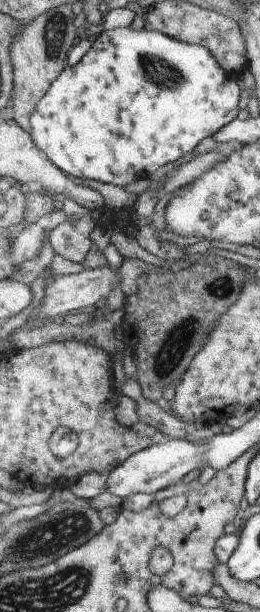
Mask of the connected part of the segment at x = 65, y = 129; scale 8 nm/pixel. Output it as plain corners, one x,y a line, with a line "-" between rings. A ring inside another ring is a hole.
117,28
105,30
94,42
90,50
74,66
65,68
59,79
49,88
47,95
39,102
38,108
31,116
32,140
53,160
53,163
62,169
67,175
81,177
85,180
112,183
123,188
133,181
142,178
159,176
166,168
177,165
183,161
187,153
191,153
203,139
211,137
215,131
219,131
223,125
235,121
239,115
239,103
241,103
241,87
237,83
237,77
228,74
228,71
220,64
215,54
201,44
190,44
179,38
171,37
159,30
142,29
140,31
131,28

